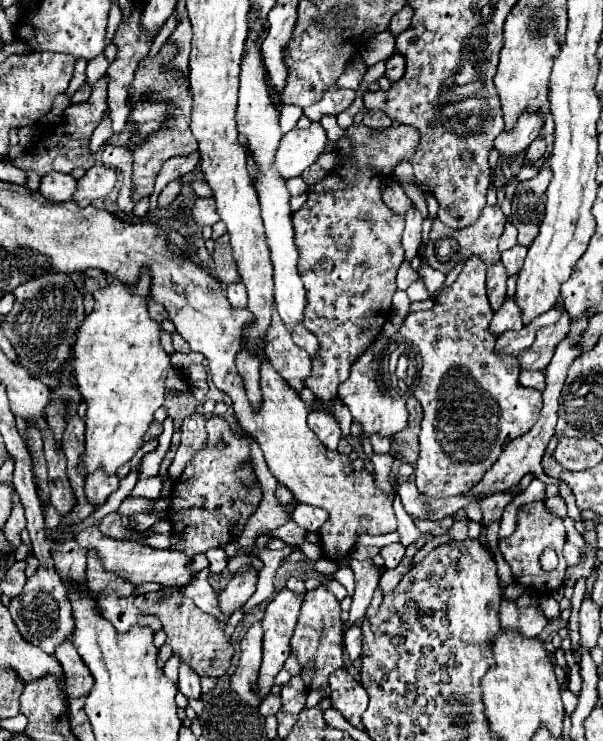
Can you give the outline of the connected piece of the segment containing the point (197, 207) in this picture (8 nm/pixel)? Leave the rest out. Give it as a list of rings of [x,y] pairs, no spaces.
[[[198,197],[196,203],[194,203],[194,207],[192,207],[192,219],[200,227],[206,227],[206,225],[212,227],[216,221],[220,221],[220,217],[216,213],[214,199],[212,197],[208,197],[208,199],[200,199]]]

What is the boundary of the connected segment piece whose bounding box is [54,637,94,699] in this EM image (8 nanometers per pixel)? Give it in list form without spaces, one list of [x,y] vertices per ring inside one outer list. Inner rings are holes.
[[[70,637],[68,641],[64,641],[62,645],[56,647],[54,657],[60,661],[62,671],[64,671],[64,691],[68,695],[68,699],[78,699],[78,697],[86,697],[92,691],[92,673],[88,671],[88,667],[84,665],[84,661],[80,659],[80,655],[76,653],[76,647],[72,645]]]

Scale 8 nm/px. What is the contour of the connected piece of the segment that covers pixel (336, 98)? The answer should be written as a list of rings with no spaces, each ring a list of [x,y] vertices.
[[[330,87],[324,91],[324,97],[316,103],[304,109],[304,115],[310,121],[320,121],[324,115],[338,115],[350,107],[350,103],[356,99],[356,91],[342,89],[342,87]]]

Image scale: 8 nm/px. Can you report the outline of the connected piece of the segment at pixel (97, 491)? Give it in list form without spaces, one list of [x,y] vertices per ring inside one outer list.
[[[98,467],[86,479],[86,497],[88,497],[88,501],[94,507],[104,505],[108,495],[118,489],[118,481],[120,481],[118,475],[104,475],[104,471],[100,471],[100,467]]]

